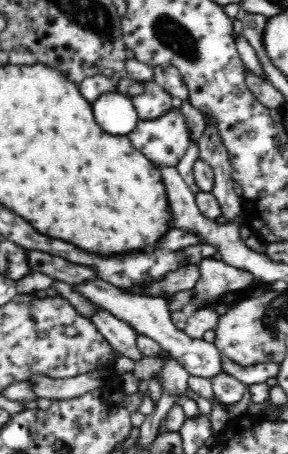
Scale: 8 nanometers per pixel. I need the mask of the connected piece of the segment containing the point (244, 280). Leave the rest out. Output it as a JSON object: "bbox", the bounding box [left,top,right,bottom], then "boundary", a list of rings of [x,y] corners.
{"bbox":[189,258,256,307],"boundary":[[[203,258],[198,266],[200,279],[191,290],[194,299],[189,303],[196,303],[199,307],[215,304],[228,292],[246,293],[256,285],[251,273],[227,265],[223,260]]]}

